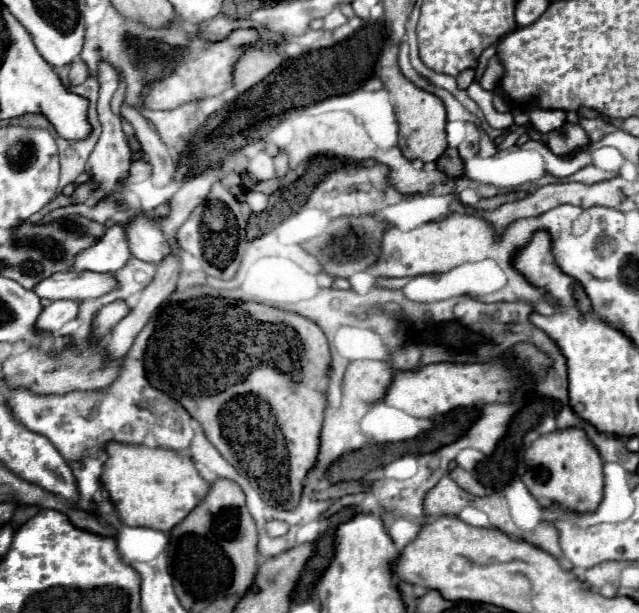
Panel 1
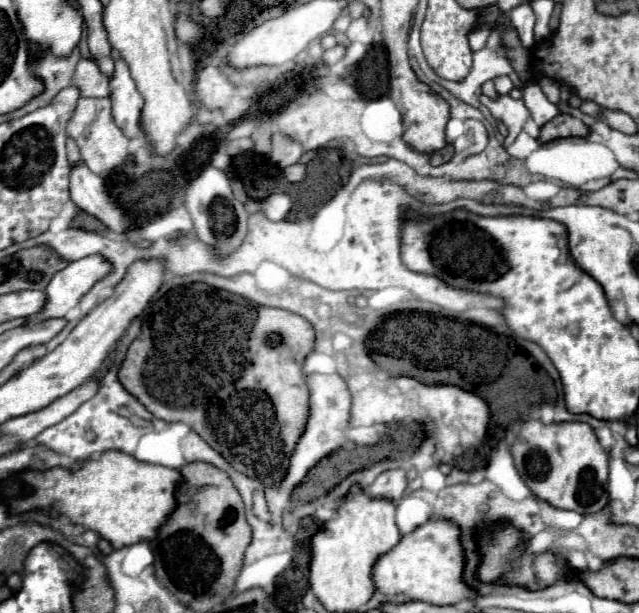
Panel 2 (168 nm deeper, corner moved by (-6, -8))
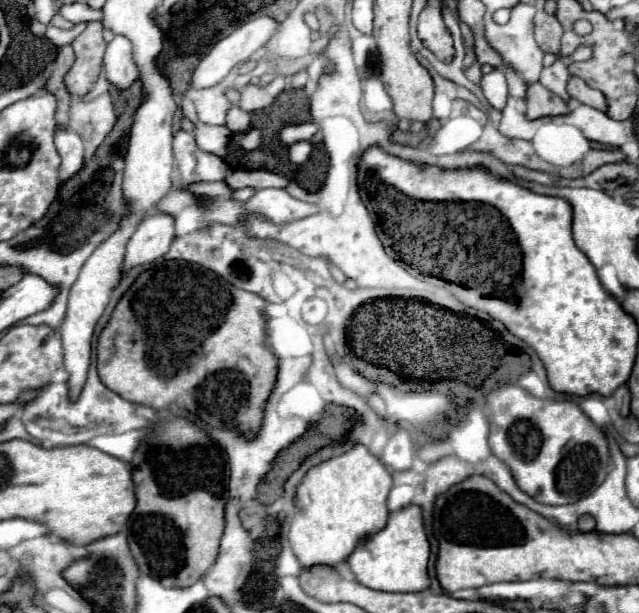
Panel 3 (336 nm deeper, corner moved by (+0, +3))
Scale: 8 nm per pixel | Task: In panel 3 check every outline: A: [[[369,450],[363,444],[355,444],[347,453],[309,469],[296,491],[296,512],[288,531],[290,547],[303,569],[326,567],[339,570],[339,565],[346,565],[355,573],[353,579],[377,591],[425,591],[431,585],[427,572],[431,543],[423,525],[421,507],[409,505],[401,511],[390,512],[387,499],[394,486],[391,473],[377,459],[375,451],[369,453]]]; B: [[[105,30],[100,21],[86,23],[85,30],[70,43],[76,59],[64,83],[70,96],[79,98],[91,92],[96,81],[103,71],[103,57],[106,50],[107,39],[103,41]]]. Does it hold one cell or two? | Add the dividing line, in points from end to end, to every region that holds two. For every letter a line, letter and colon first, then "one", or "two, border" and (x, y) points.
A: two, border (390, 512), (384, 527), (367, 536), (350, 553), (345, 562), (346, 564)
B: one

